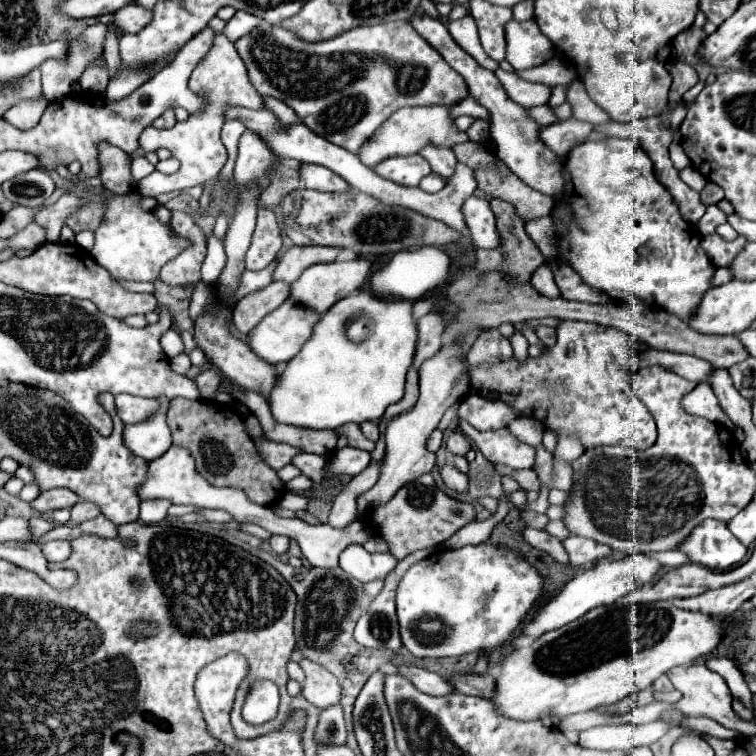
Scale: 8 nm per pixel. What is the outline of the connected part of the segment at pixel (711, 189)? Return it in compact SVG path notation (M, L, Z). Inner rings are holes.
M707 181L705 189L701 191L701 201L703 201L705 205L711 205L711 203L717 203L719 199L723 199L723 191L721 191L721 187L719 187L717 183Z

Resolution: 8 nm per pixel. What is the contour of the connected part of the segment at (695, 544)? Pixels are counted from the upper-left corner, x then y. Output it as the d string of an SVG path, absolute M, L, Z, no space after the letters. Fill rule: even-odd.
M705 519L679 543L677 551L685 553L691 563L725 571L743 561L747 547L727 529L727 523Z

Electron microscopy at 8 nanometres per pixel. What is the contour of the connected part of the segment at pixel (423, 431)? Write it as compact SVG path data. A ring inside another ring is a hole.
M459 343L443 345L435 357L427 359L423 363L423 367L419 369L419 385L421 385L421 395L415 403L415 407L389 421L389 427L385 431L387 451L381 461L379 479L369 491L365 491L357 497L357 515L361 519L365 519L365 515L371 513L375 507L385 505L391 499L391 495L395 495L405 483L415 481L417 477L421 477L423 473L429 473L435 467L437 457L433 451L427 449L427 439L429 439L431 431L437 429L445 409L449 405L453 405L455 401L463 399L469 391L469 375L467 375L467 367L461 359L461 345Z

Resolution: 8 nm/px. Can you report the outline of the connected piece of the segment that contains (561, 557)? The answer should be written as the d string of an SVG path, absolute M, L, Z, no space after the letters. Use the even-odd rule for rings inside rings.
M525 527L525 529L523 529L523 539L525 539L531 547L549 553L555 561L567 563L567 553L565 553L561 541L555 539L555 537L551 537L547 531L543 531L543 529L533 529L533 527Z

